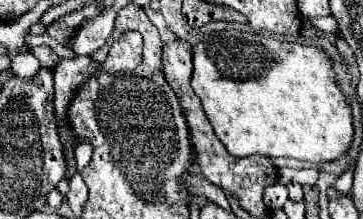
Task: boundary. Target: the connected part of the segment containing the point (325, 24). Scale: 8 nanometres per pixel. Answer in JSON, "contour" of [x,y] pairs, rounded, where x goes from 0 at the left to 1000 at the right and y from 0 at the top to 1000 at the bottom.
{"contour":[[[895,73],[895,82],[862,82],[862,91],[846,91],[846,100],[857,100],[868,128],[879,128],[879,137],[890,137],[895,155],[928,155],[934,146],[934,110],[928,110],[928,91],[917,82],[917,73]]]}

